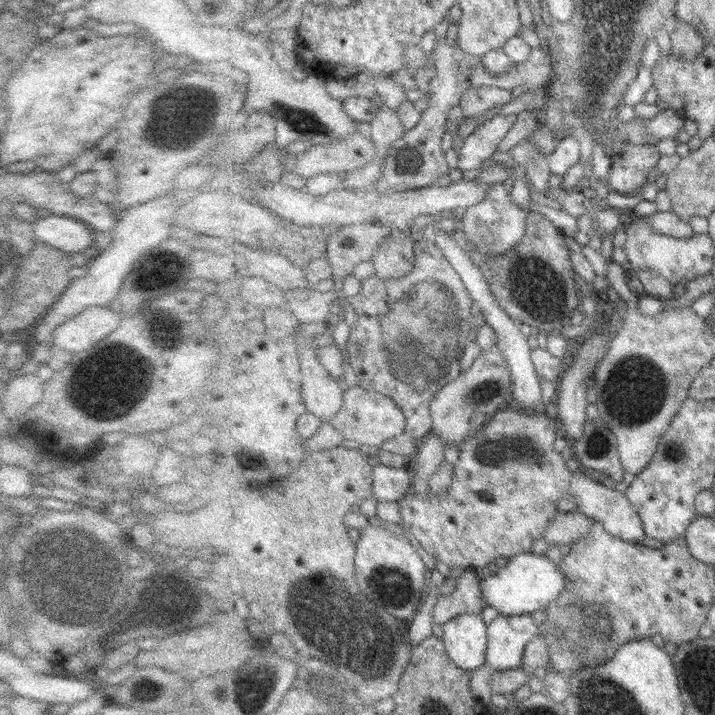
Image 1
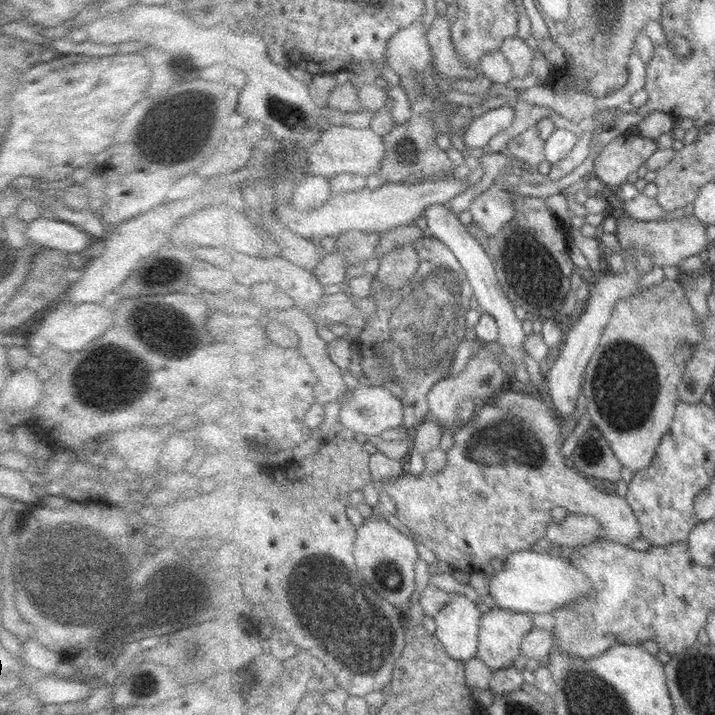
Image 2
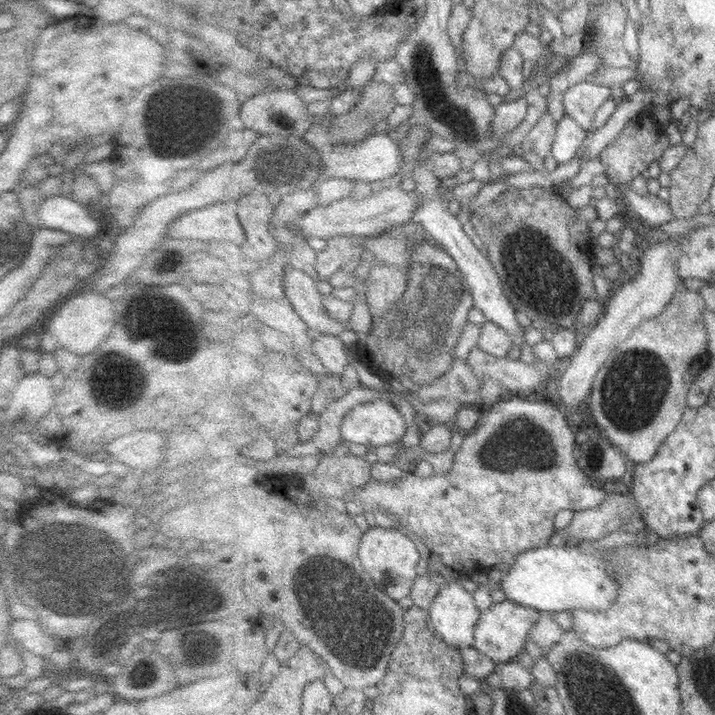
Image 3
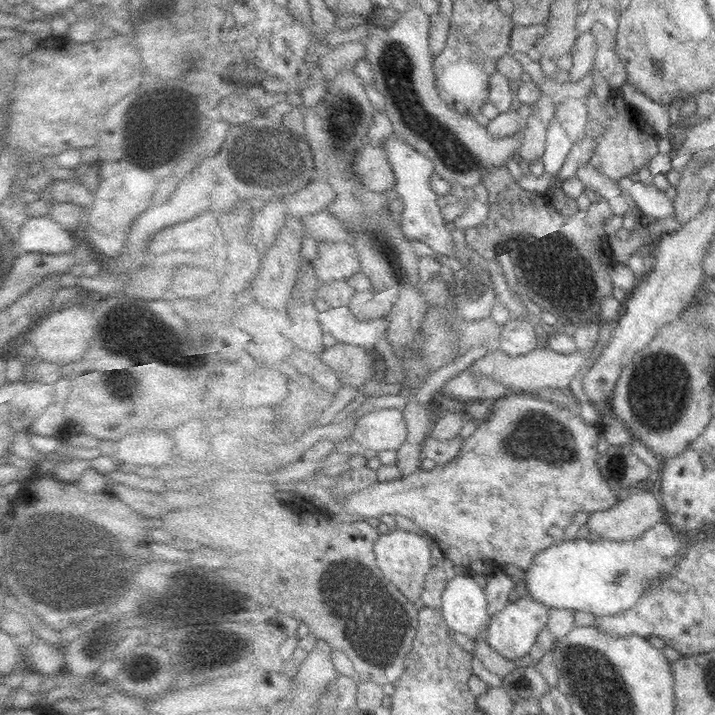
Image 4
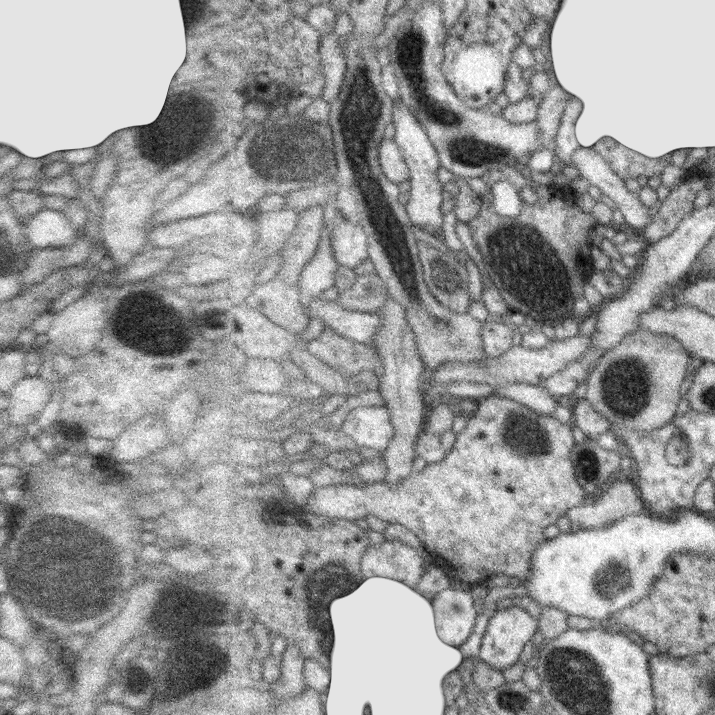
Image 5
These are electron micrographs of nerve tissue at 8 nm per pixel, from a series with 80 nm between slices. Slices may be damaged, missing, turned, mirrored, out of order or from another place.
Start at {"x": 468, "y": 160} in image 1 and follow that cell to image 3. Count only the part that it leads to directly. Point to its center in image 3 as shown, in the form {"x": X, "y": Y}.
{"x": 508, "y": 116}

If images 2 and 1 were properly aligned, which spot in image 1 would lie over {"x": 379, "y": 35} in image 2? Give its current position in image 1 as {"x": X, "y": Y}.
{"x": 385, "y": 43}

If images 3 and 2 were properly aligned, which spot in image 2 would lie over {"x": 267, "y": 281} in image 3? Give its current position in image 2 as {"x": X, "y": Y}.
{"x": 277, "y": 287}

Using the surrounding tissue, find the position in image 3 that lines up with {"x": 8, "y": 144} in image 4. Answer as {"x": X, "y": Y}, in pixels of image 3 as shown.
{"x": 30, "y": 122}

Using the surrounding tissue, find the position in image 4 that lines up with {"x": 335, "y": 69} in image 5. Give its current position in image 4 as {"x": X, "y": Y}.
{"x": 313, "y": 68}

